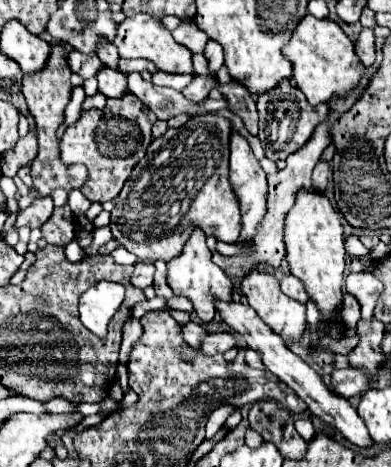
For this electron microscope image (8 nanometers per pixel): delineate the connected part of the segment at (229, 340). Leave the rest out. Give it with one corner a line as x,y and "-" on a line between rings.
214,332
214,334
206,336
200,350
204,354
212,356
212,354
218,354
218,352
226,352
232,346
236,346
236,334
234,332

